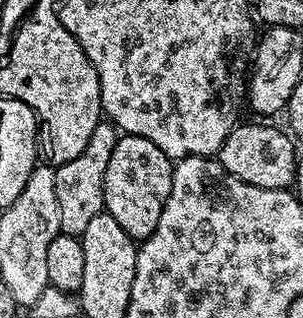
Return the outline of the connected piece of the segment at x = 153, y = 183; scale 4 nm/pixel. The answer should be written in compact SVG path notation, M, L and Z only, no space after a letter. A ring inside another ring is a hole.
M129 135L119 136L118 142L112 147L112 153L108 155L108 165L104 167L104 177L102 183L102 204L105 212L112 215L112 219L116 219L116 223L120 223L120 227L124 227L124 231L129 237L135 239L145 239L151 237L156 231L156 223L160 223L160 211L164 211L164 203L168 199L168 195L172 191L172 175L174 174L175 162L168 155L164 155L164 151L160 151L160 147L156 147L156 143L152 143L143 137L132 137Z

